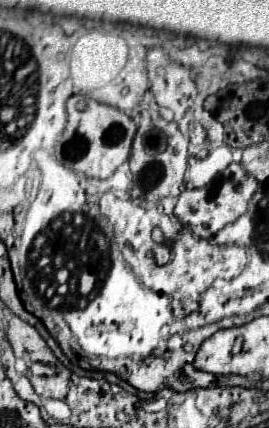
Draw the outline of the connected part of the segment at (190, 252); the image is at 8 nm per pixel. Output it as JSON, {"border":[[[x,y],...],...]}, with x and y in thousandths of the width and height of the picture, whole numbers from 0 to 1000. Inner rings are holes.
{"border":[[[413,449],[375,463],[375,500],[420,519],[428,565],[457,593],[457,603],[487,617],[524,659],[554,673],[613,678],[636,692],[643,734],[658,743],[688,743],[740,715],[740,692],[799,659],[799,650],[859,654],[903,631],[903,593],[896,575],[792,575],[770,561],[732,556],[695,528],[673,528],[658,514],[628,514],[576,481],[539,486],[502,467],[442,467]],[[599,533],[613,547],[606,570],[576,570],[561,556],[561,537]]]}

